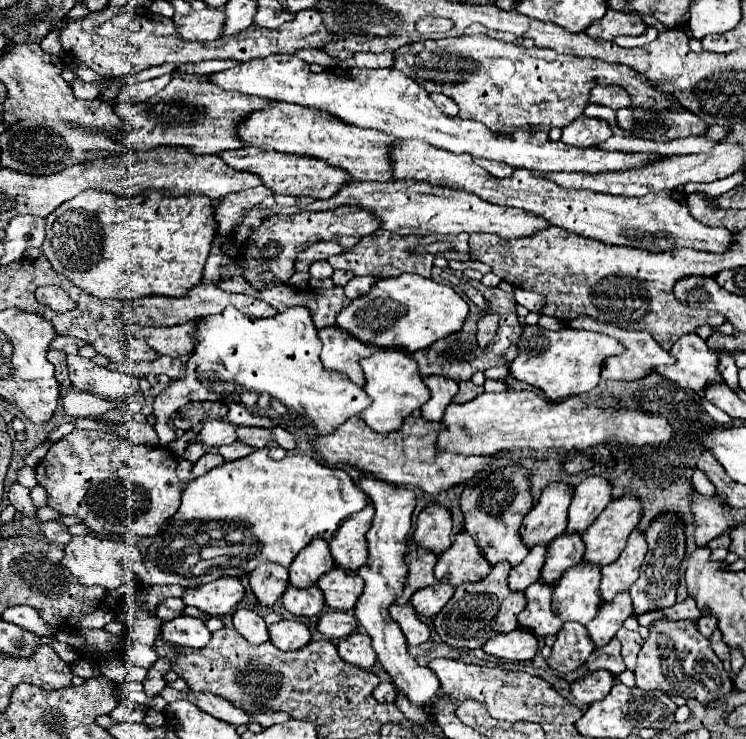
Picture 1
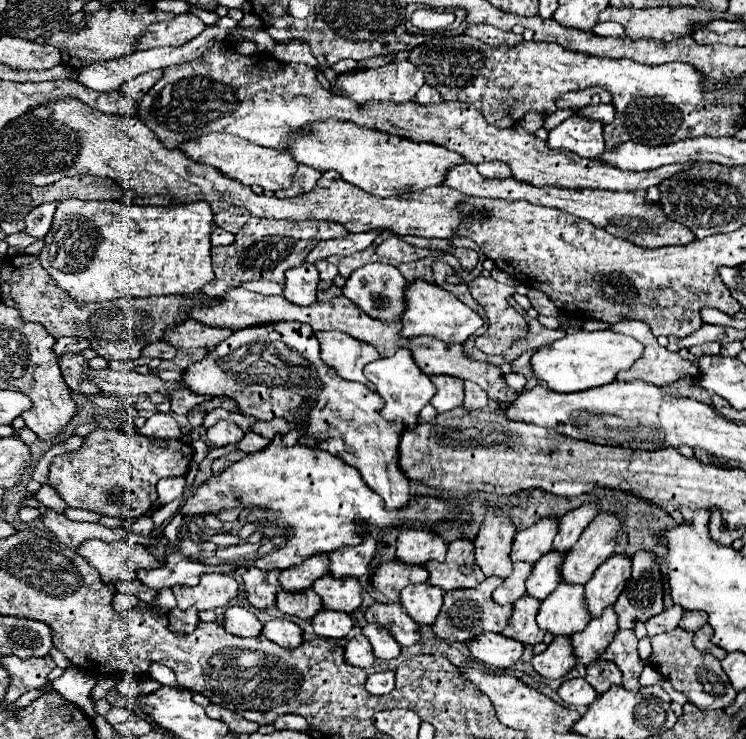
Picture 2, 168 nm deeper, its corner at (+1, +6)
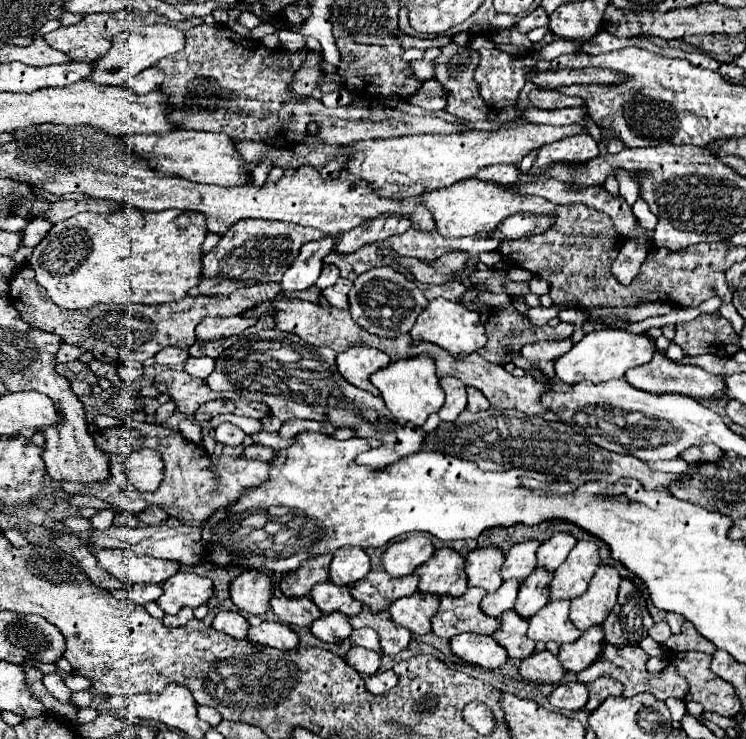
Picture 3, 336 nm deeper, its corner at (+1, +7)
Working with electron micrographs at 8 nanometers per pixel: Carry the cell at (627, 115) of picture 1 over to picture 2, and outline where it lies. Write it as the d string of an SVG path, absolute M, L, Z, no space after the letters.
M602 104L602 106L584 106L580 110L576 110L576 116L584 116L588 120L600 120L602 124L608 124L608 120L612 120L614 112L610 104Z

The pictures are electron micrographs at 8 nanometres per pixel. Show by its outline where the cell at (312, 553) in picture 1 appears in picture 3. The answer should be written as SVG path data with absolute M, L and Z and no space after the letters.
M316 555L308 561L304 561L294 573L286 573L280 581L280 589L286 597L304 597L310 593L310 589L316 583L322 583L328 579L328 567L330 567L332 555Z

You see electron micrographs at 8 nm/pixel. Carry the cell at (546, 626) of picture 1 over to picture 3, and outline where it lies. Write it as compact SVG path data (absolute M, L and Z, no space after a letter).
M512 609L506 611L502 617L502 627L498 631L492 633L492 637L506 647L510 657L516 659L526 659L534 653L536 643L532 639L526 637L526 629L528 629L528 621L520 619L520 615L516 615Z

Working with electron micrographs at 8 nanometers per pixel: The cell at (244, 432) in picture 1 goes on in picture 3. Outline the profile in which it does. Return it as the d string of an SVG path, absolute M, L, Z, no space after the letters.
M288 419L282 423L278 435L282 439L292 439L300 431L320 431L320 433L332 433L336 427L330 423L318 423L318 421L304 421L304 419Z

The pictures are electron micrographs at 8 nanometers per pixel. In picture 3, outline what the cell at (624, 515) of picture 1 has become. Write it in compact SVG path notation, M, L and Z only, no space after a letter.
M582 539L574 545L568 559L554 571L550 583L550 599L576 599L586 589L594 571L600 567L598 545L594 541Z

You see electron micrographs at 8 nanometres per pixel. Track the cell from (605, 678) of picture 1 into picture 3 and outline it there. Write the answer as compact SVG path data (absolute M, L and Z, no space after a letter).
M578 681L556 685L550 695L550 703L558 709L582 709L586 701L588 701L588 687Z

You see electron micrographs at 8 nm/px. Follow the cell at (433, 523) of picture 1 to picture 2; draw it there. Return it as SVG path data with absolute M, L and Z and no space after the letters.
M400 530L396 546L396 560L402 564L422 566L428 560L442 562L446 558L446 542L426 530Z

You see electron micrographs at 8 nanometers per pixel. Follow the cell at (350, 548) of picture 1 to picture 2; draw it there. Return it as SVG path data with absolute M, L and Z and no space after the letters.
M364 536L364 544L356 548L338 548L336 552L330 552L330 574L334 578L360 578L368 574L368 566L374 558L376 542L372 536Z

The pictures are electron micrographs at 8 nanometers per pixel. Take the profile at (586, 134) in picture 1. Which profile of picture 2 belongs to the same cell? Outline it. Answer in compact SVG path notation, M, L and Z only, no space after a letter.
M570 116L548 134L546 146L552 150L576 152L584 158L598 158L604 152L602 124Z

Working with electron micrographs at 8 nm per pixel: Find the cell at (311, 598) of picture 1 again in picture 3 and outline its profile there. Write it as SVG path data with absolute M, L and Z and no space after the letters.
M278 595L270 599L274 615L288 625L310 625L318 617L322 617L322 611L312 603L310 597L300 597L300 599L288 599L286 595Z

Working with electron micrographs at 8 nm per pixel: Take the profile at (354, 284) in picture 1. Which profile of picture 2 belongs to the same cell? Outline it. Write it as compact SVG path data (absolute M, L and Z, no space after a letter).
M372 262L372 264L358 268L356 272L352 272L346 286L342 288L342 294L352 304L356 304L356 308L360 308L364 314L372 316L374 320L392 324L392 322L400 322L400 318L406 310L406 302L404 302L406 288L408 288L408 280L400 274L400 270L396 266L386 264L386 262Z

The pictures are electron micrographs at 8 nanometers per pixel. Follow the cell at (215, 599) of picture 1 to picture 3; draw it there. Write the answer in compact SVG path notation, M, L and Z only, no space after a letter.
M178 571L172 579L164 581L164 593L158 597L158 605L170 613L176 615L182 607L200 607L210 601L214 595L214 583L208 577Z

